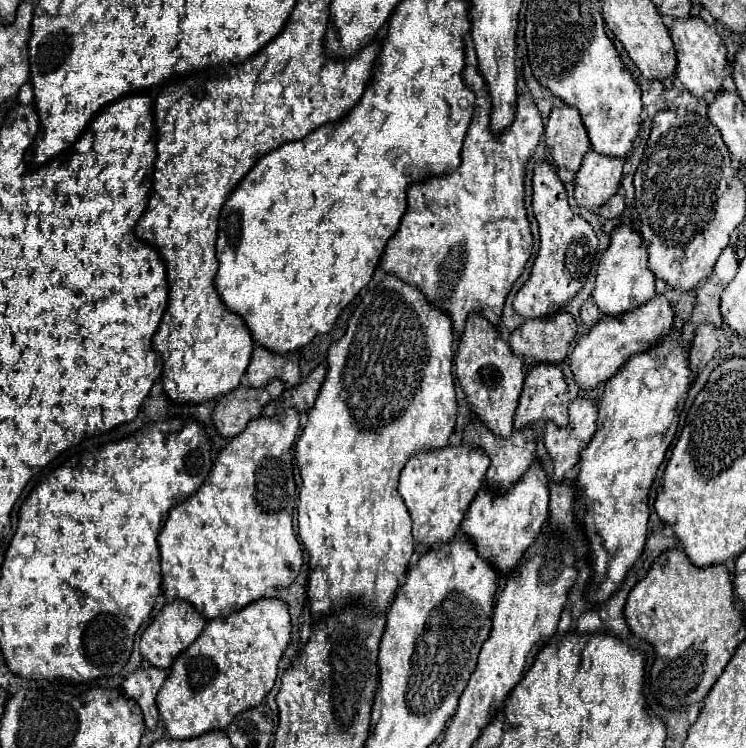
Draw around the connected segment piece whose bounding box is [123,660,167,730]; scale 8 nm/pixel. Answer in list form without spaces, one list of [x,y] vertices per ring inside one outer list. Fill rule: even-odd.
[[[145,660],[143,666],[139,666],[131,674],[127,674],[127,678],[123,680],[125,696],[133,698],[141,706],[143,718],[145,718],[145,724],[149,730],[153,730],[159,720],[155,696],[157,696],[161,684],[165,682],[165,678],[167,678],[167,670],[157,668]]]

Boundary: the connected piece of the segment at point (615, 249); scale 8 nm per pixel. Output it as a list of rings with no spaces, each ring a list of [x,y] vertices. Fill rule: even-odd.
[[[623,224],[613,230],[611,244],[599,260],[593,300],[605,316],[621,316],[653,300],[653,296],[657,296],[657,292],[655,292],[655,276],[647,268],[647,248],[641,236],[631,226]]]

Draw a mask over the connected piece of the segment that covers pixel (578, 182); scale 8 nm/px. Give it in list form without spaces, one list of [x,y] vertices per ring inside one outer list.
[[[589,150],[575,174],[575,200],[579,206],[597,212],[611,196],[617,194],[623,178],[623,160],[605,158]]]

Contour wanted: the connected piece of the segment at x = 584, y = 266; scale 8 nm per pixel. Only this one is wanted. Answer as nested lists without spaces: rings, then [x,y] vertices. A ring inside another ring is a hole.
[[[537,164],[533,170],[533,210],[539,222],[539,256],[529,280],[517,292],[513,308],[523,318],[549,318],[561,312],[589,278],[591,262],[597,256],[597,236],[587,220],[575,216],[567,202],[565,186],[551,164]]]

